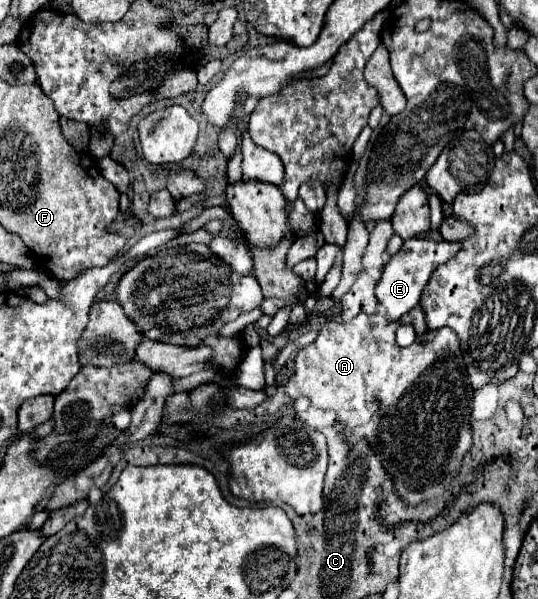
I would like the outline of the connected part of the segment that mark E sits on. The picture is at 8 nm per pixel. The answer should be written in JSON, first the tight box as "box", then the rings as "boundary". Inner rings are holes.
{"box":[376,239,460,321],"boundary":[[[408,239],[408,241],[404,241],[400,253],[388,261],[388,265],[382,271],[382,277],[376,283],[376,297],[394,321],[418,305],[422,291],[424,291],[430,275],[434,273],[434,269],[438,265],[446,263],[452,255],[456,255],[458,247],[460,247],[460,241],[444,241],[444,239],[442,241],[432,241],[432,239]]]}

